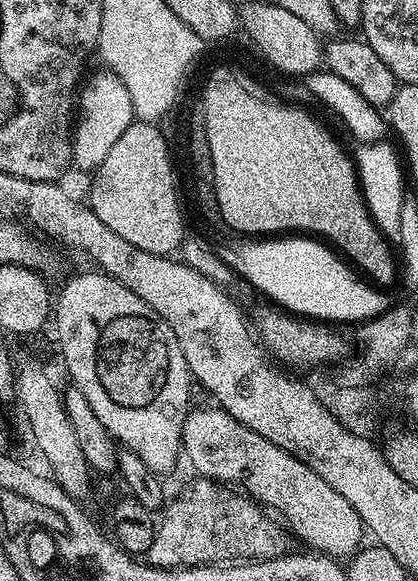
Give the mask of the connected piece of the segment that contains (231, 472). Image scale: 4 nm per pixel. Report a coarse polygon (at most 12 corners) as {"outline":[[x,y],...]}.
{"outline":[[188,410],[194,474],[280,511],[304,548],[336,561],[365,528],[296,455],[229,417]]}

